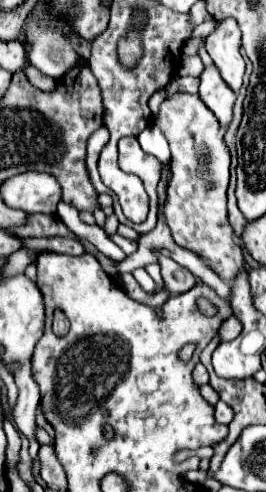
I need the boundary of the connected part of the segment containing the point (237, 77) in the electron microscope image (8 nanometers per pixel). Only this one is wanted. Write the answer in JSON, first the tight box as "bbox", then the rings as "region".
{"bbox":[206,18,244,92],"region":[[[224,18],[218,22],[216,30],[206,38],[206,50],[228,86],[238,92],[244,76],[244,58],[240,54],[240,28],[234,18]]]}

